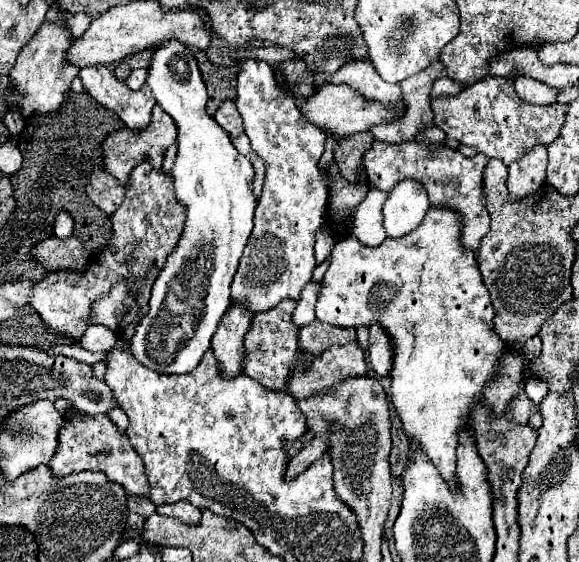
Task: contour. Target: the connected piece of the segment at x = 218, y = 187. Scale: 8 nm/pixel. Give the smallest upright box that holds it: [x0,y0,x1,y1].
[116,41,256,375]

